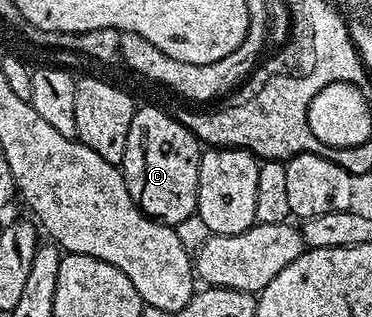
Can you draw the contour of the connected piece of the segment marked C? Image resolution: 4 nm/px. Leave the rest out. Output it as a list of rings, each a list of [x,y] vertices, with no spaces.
[[[136,107],[121,165],[123,181],[133,202],[161,224],[174,226],[196,215],[200,155],[199,141],[178,118],[159,108]]]

